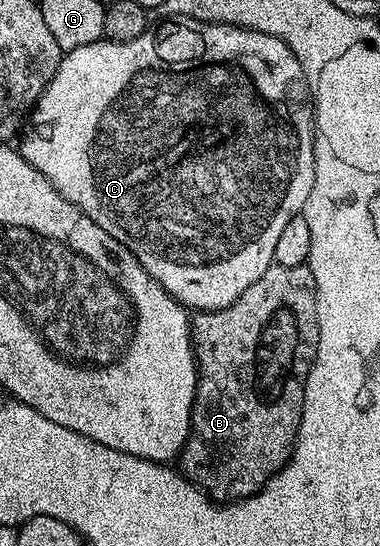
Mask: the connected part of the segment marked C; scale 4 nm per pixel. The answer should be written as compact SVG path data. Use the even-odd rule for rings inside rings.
M180 17L161 21L161 24L157 28L155 27L146 29L139 37L135 37L135 41L127 41L126 43L102 41L91 45L79 45L79 49L64 52L61 56L59 69L55 69L55 77L51 77L47 89L38 97L37 106L33 108L24 124L19 150L32 167L39 169L39 173L43 173L43 177L47 177L47 181L51 181L51 185L64 199L71 201L71 205L75 205L83 213L87 213L87 217L91 217L91 221L95 221L95 225L99 225L99 229L107 229L107 233L111 233L111 237L115 237L115 241L119 241L124 247L131 249L131 253L137 258L139 265L143 265L143 269L147 269L149 276L172 299L177 300L182 307L192 309L194 312L218 311L234 303L243 293L243 289L251 289L251 285L255 285L255 281L259 281L259 277L263 277L263 273L267 273L267 269L274 264L275 245L278 243L279 236L282 235L287 221L291 221L291 217L304 212L305 202L311 193L311 185L315 185L315 157L318 154L315 150L315 120L311 92L309 83L305 80L303 65L299 65L295 53L291 53L291 49L287 49L287 45L283 45L283 41L279 41L279 37L271 37L267 33L259 33L258 31L249 31L246 27L232 27L226 23L204 23Z

